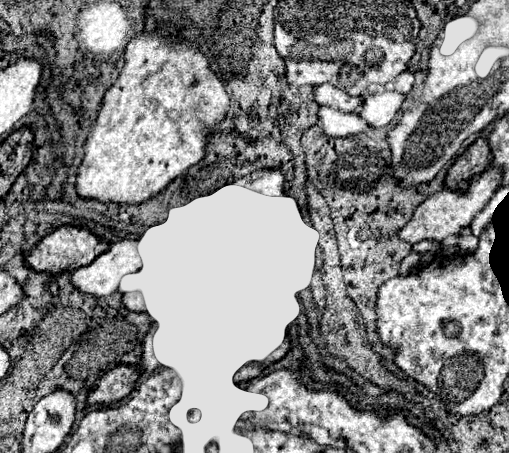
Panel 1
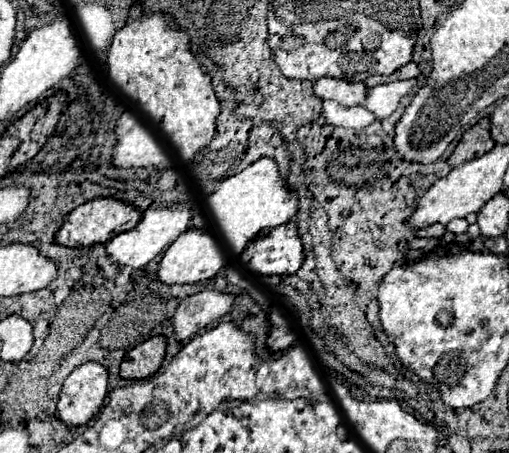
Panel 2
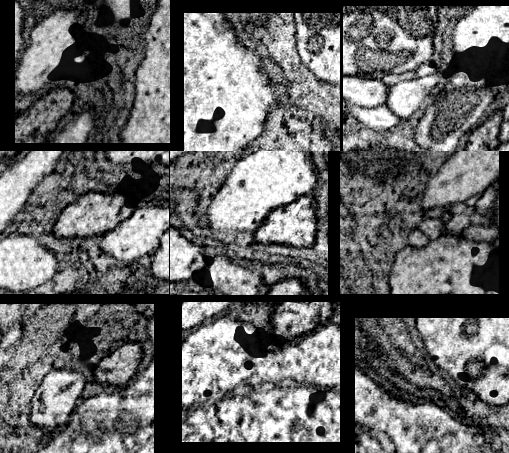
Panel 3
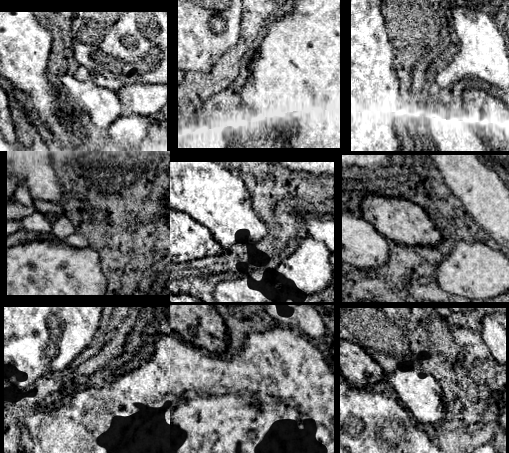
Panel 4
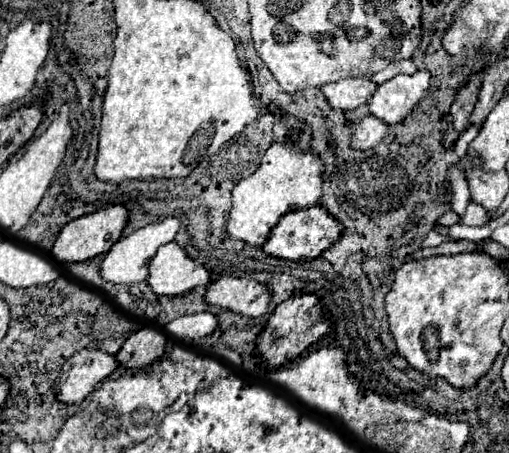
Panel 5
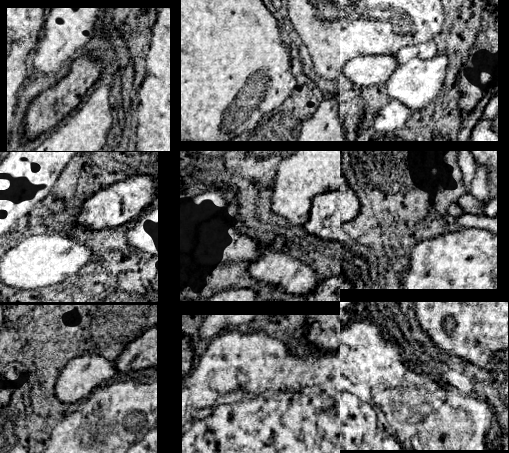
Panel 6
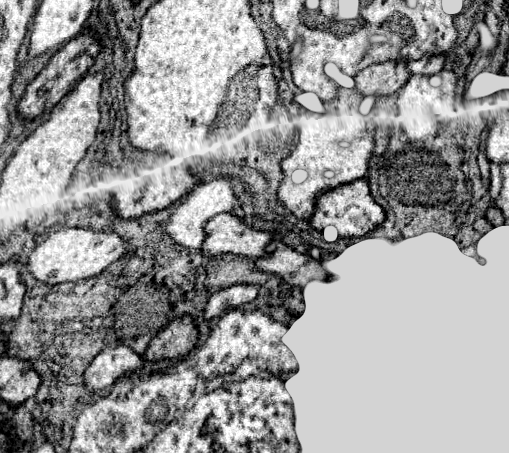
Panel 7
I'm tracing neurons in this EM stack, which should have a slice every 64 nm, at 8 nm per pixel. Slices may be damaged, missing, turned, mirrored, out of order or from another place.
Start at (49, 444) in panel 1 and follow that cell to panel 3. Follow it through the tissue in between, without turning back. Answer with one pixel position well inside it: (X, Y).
(52, 405)

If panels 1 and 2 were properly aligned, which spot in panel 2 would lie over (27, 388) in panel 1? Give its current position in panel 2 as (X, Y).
(56, 365)

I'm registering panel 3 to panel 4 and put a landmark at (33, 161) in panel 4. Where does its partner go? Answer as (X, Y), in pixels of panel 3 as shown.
(465, 163)

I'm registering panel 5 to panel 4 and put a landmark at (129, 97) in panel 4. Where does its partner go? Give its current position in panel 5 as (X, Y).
(356, 93)

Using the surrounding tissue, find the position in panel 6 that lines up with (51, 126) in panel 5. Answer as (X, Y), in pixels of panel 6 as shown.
(87, 108)

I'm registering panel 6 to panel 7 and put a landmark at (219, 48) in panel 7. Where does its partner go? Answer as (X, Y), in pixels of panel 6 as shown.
(238, 35)

